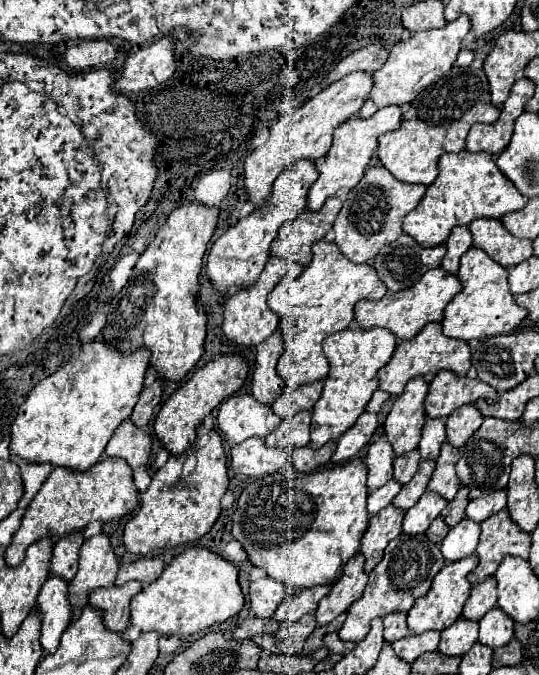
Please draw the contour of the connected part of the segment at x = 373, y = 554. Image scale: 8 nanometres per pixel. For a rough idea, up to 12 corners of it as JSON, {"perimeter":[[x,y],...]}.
{"perimeter":[[393,504],[371,516],[359,552],[365,572],[381,562],[387,542],[401,534],[405,510]]}

